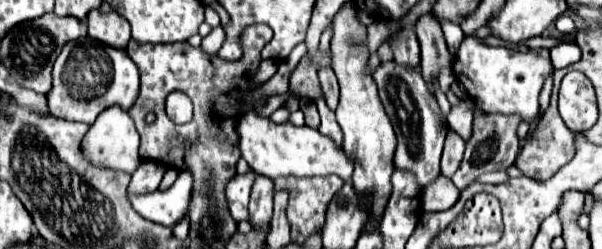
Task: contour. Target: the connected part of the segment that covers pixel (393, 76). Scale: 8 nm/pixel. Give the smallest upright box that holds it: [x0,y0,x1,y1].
[374,61,446,191]

